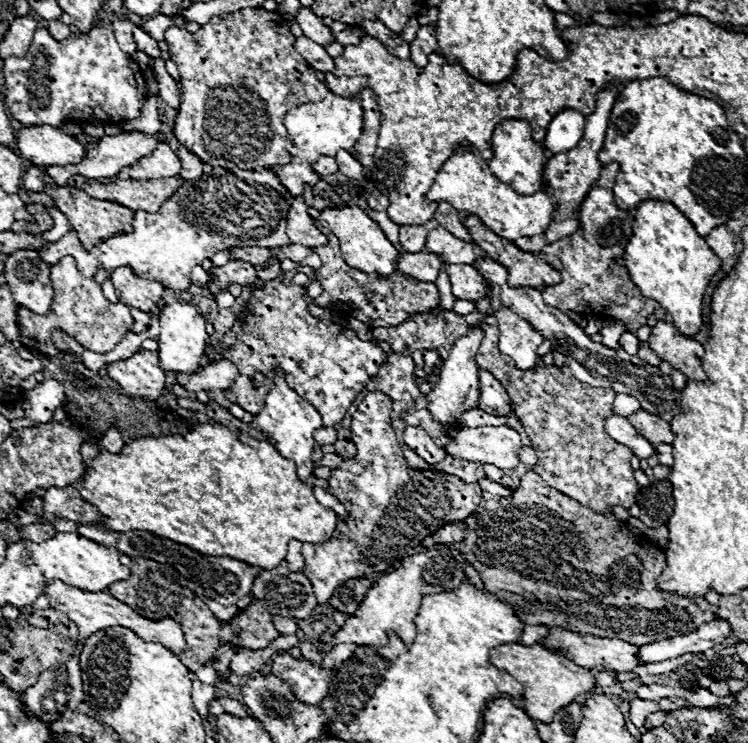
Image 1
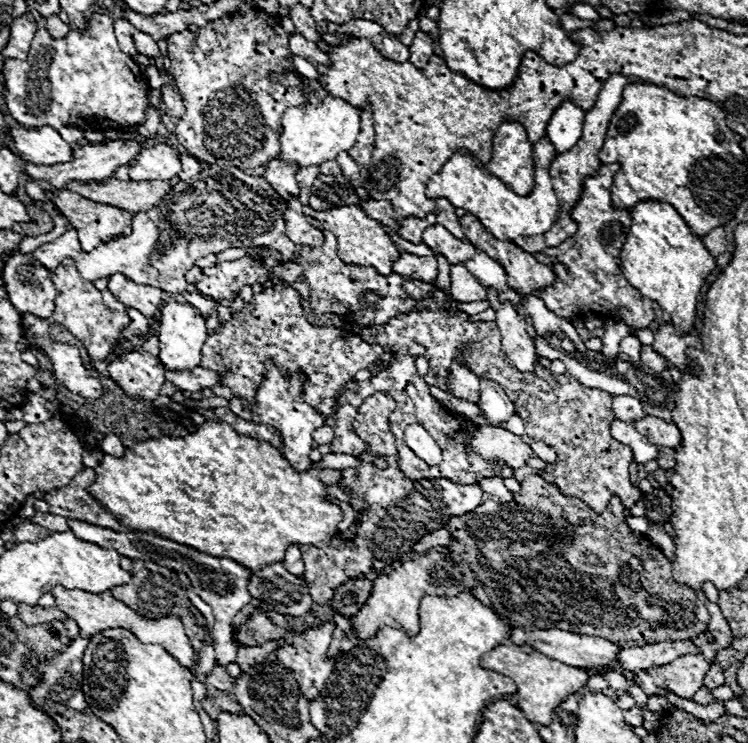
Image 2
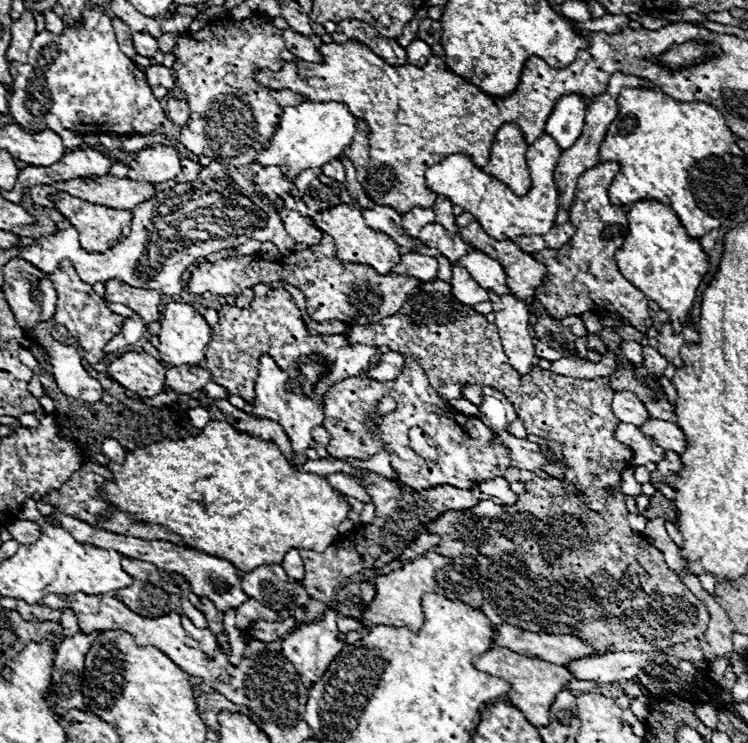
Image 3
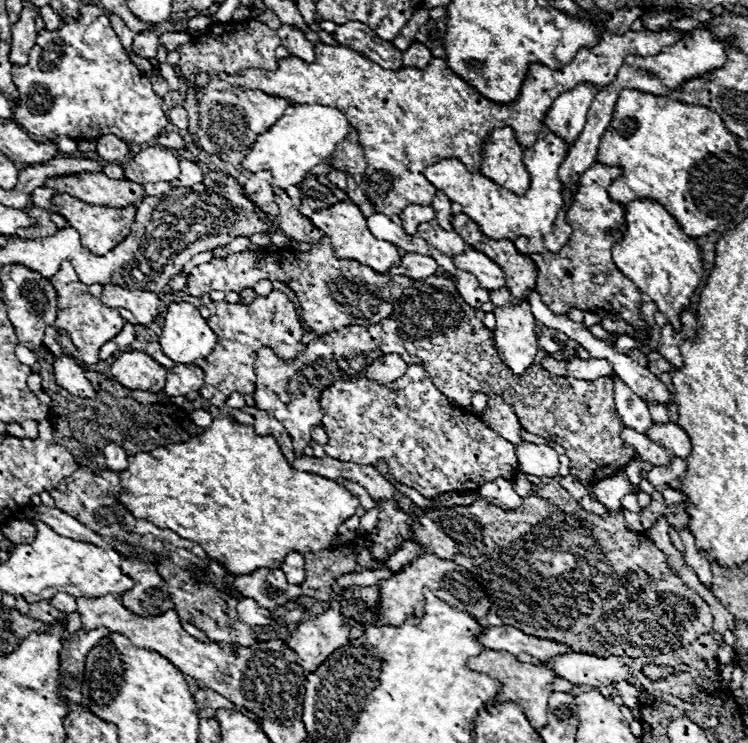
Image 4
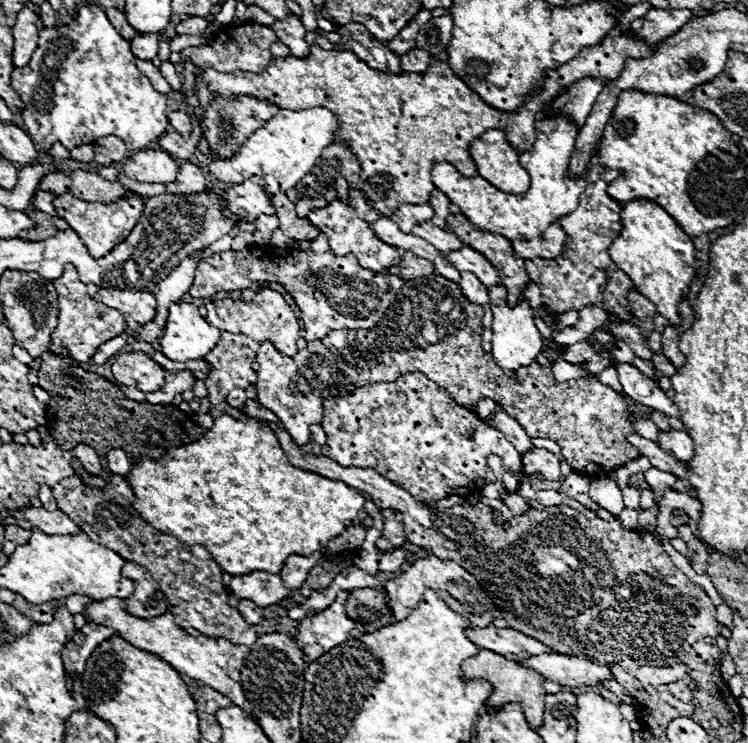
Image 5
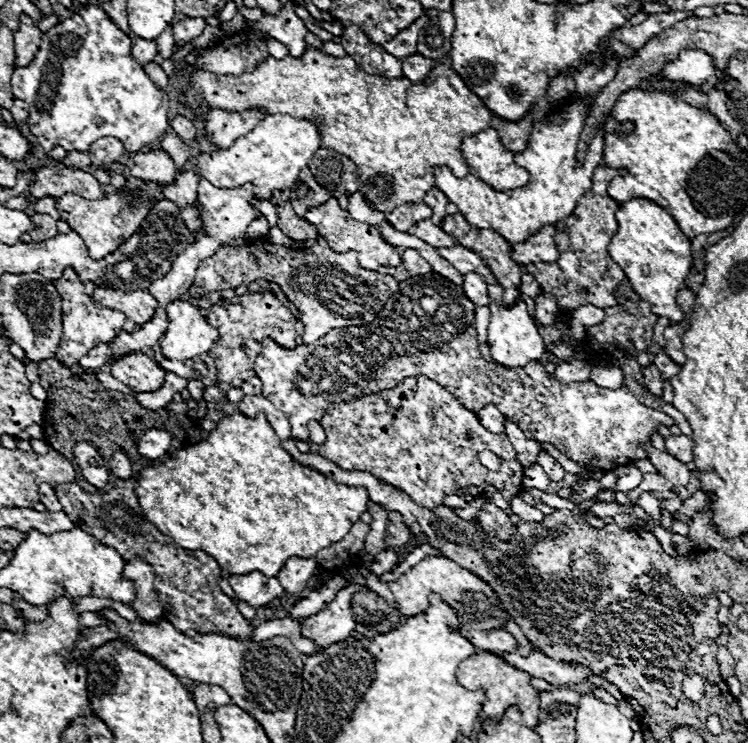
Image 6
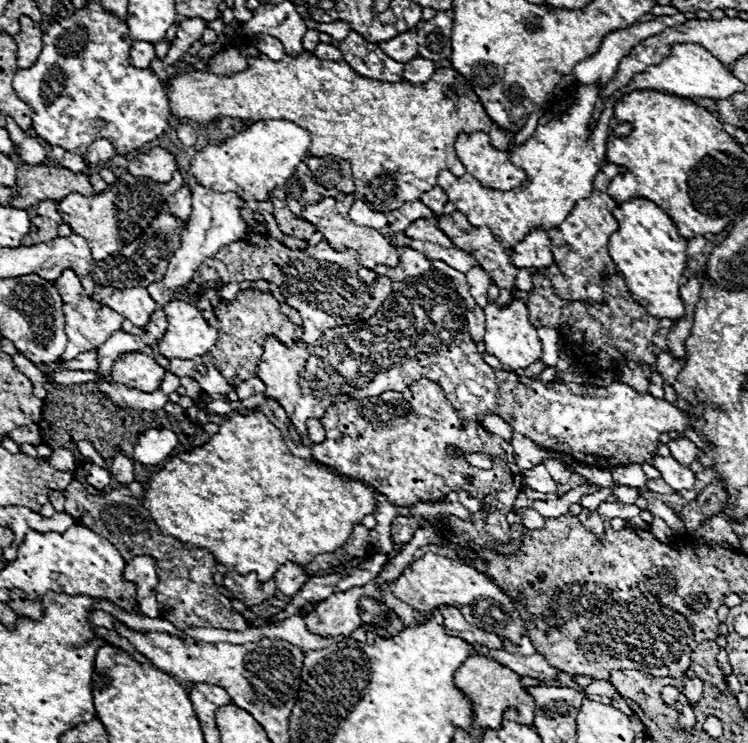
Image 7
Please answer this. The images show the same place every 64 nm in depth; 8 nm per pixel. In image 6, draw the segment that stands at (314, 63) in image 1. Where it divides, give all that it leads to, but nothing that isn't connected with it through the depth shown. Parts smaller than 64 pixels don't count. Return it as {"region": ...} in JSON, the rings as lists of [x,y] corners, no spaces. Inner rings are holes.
{"region":[[[290,2],[282,6],[278,16],[264,14],[262,20],[246,22],[246,24],[250,28],[258,28],[258,30],[268,32],[272,38],[282,42],[288,48],[288,54],[294,56],[294,58],[300,58],[304,54],[304,50],[306,50],[304,36],[306,36],[308,30],[304,26],[304,22],[294,14],[294,8],[292,8]]]}

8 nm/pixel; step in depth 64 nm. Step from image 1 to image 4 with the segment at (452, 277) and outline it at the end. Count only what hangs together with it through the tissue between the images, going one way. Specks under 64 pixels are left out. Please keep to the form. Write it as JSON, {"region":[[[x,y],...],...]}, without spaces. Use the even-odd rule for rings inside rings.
{"region":[[[456,270],[454,274],[454,284],[456,284],[456,290],[460,292],[462,300],[466,304],[470,304],[472,308],[480,308],[484,302],[488,302],[490,298],[490,292],[486,288],[480,288],[478,280],[470,274],[470,272],[464,272],[464,270]]]}

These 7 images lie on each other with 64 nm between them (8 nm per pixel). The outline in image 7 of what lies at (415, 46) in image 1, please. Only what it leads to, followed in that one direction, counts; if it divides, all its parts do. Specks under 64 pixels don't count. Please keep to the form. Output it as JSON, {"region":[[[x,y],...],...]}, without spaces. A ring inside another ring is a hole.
{"region":[[[418,56],[404,64],[402,76],[404,76],[404,80],[408,80],[412,84],[422,84],[422,82],[430,80],[434,70],[436,70],[436,64],[432,64],[432,60],[420,60],[420,56]]]}

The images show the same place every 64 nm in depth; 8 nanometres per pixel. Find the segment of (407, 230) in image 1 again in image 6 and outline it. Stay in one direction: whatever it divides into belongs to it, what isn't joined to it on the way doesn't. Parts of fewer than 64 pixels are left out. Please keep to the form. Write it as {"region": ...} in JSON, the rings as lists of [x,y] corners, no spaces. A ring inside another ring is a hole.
{"region":[[[424,202],[404,204],[394,210],[394,216],[390,218],[390,222],[396,226],[396,230],[406,232],[412,224],[416,224],[418,220],[430,220],[430,216],[432,216],[432,210]]]}

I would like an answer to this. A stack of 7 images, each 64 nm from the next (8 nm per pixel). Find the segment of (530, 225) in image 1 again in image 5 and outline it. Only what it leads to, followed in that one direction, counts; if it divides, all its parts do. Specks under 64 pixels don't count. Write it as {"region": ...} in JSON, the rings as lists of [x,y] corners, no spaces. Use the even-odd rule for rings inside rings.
{"region":[[[564,118],[540,120],[536,124],[536,142],[530,150],[522,152],[522,158],[532,158],[532,182],[528,192],[509,194],[494,186],[480,186],[480,176],[464,176],[456,166],[440,162],[430,170],[430,178],[436,188],[440,188],[452,204],[460,206],[460,212],[472,220],[480,230],[500,234],[508,240],[530,240],[540,236],[556,218],[570,214],[578,206],[578,196],[584,192],[584,178],[568,180],[566,168],[574,150],[578,130],[572,122]]]}

